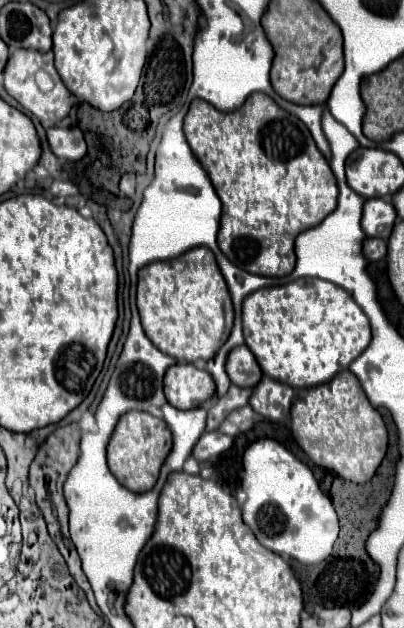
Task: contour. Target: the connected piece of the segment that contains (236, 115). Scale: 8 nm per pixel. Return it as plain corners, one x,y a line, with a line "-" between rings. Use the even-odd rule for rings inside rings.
256,92
234,112
220,112
204,100
192,100
184,118
184,134
210,174
222,200
222,222
218,244
230,262
260,276
286,276
296,266
294,240
300,232
320,224
338,206
336,176
316,148
316,142
302,120
280,108
270,96

